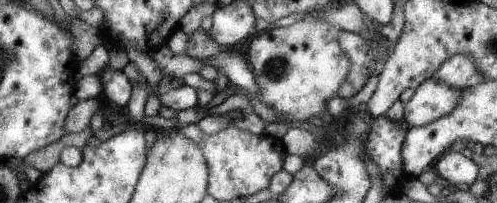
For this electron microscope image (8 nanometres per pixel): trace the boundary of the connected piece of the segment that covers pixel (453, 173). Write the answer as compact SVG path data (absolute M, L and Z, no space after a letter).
M448 150L440 156L432 166L434 171L446 179L451 186L459 184L472 185L479 179L478 166L471 158L468 158L459 151Z

